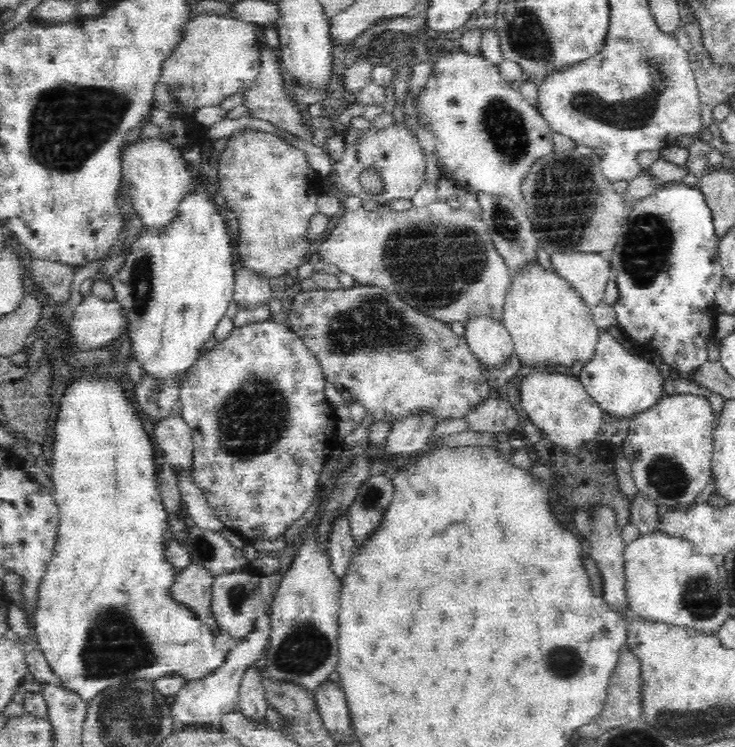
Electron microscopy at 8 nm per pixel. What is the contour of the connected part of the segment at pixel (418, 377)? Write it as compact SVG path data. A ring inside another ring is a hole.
M357 283L346 289L301 289L293 300L288 319L292 329L320 359L327 382L341 384L351 395L351 401L364 404L368 411L374 412L375 419L388 417L393 422L402 414L420 408L431 408L439 420L464 417L470 406L488 397L492 389L465 338L456 336L443 321L406 304L394 291Z

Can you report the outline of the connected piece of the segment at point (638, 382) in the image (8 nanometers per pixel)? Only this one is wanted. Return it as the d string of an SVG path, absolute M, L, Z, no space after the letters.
M600 331L594 353L584 364L576 367L576 372L588 395L602 408L616 416L632 416L642 410L654 407L663 395L663 378L654 361L643 360L626 350L623 342L618 342L612 334Z

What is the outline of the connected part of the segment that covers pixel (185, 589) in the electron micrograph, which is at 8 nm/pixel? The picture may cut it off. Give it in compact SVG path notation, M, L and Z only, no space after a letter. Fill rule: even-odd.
M193 562L177 574L173 595L182 605L191 608L200 620L206 620L213 616L214 581L215 576L207 568Z

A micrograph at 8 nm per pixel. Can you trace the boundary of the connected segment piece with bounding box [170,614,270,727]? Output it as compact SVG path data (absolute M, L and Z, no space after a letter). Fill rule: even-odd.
M262 614L256 619L252 632L237 640L236 646L227 653L225 663L220 668L206 678L188 680L180 686L180 690L174 694L174 702L170 705L170 717L173 722L186 724L186 726L196 724L207 727L217 722L218 718L230 708L236 708L239 704L238 686L244 674L244 668L256 662L268 644L268 636L270 636L268 618L269 615Z

